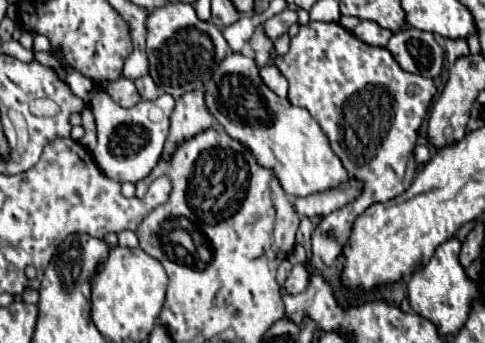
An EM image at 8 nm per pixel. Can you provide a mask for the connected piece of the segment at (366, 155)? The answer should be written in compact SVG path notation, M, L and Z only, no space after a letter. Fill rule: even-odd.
M309 21L291 37L287 55L275 59L277 69L289 81L289 101L305 107L321 125L333 153L341 159L351 179L363 181L361 195L345 207L323 217L311 237L311 269L321 271L343 257L357 215L373 203L401 195L415 177L413 157L417 131L437 93L439 77L425 79L401 71L399 63L383 47L369 47L339 23ZM353 105L351 111L345 107ZM347 113L361 113L361 143L345 143L345 133L353 131Z

